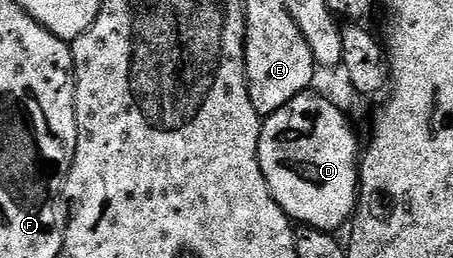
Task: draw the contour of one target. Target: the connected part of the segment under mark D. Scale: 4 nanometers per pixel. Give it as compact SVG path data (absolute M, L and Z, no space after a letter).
M307 90L292 98L280 110L265 117L258 161L264 170L264 178L274 195L274 201L285 210L291 221L299 225L319 228L321 232L333 233L342 223L355 215L360 191L360 148L358 136L350 120L326 96L313 96Z

